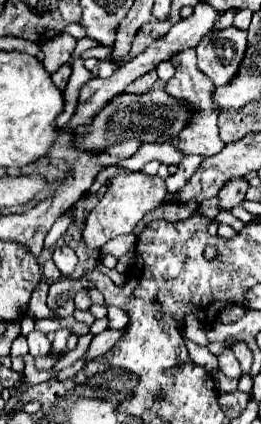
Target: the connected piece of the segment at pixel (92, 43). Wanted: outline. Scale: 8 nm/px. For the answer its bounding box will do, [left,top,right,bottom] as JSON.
[72,37,99,59]

